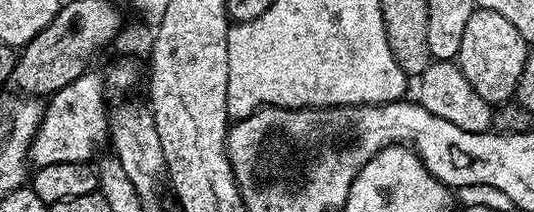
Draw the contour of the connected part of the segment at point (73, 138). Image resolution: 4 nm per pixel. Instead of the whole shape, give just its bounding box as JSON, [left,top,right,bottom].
[31,70,109,169]

